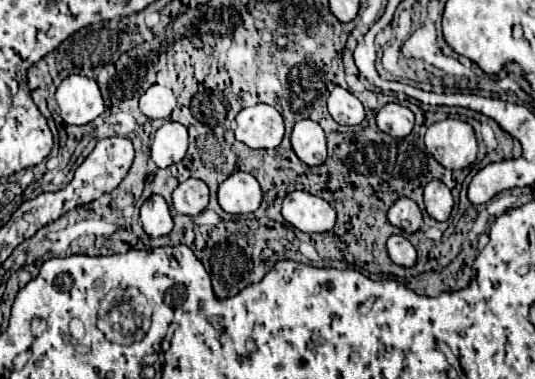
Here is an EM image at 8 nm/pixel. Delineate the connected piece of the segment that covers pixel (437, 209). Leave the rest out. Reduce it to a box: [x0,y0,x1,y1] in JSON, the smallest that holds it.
[423,180,453,220]

